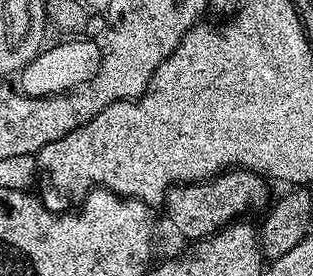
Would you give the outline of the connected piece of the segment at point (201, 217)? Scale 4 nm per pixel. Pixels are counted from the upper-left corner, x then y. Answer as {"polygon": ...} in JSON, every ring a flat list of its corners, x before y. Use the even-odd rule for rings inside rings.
{"polygon":[[227,169,208,181,195,181,189,185,176,185,166,192,165,220,176,225,177,230,190,243,211,237,226,225,232,225,245,218,253,209,265,210,271,204,270,189,267,178,251,169]]}

